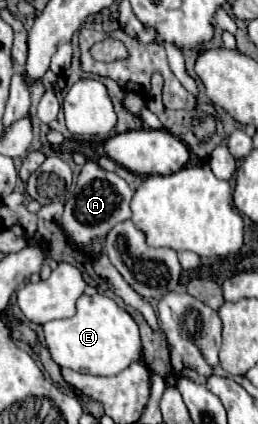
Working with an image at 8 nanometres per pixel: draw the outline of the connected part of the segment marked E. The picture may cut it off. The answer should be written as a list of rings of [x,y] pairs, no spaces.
[[[81,295],[77,301],[77,311],[69,319],[57,319],[43,325],[45,345],[51,359],[59,367],[69,367],[79,373],[111,377],[127,369],[133,361],[141,359],[143,347],[139,339],[139,327],[133,317],[123,311],[113,299],[103,295]]]

